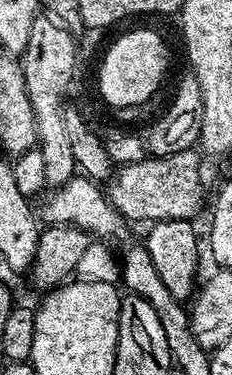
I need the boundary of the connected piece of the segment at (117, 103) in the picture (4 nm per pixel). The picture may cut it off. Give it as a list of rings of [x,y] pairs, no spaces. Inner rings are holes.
[[[138,27],[135,31],[130,31],[127,35],[122,35],[106,51],[106,56],[102,59],[102,68],[98,71],[98,91],[102,94],[102,99],[111,109],[127,107],[128,105],[140,105],[148,101],[154,95],[159,94],[158,86],[162,83],[162,78],[166,75],[166,43],[154,31],[149,31],[146,27]]]

